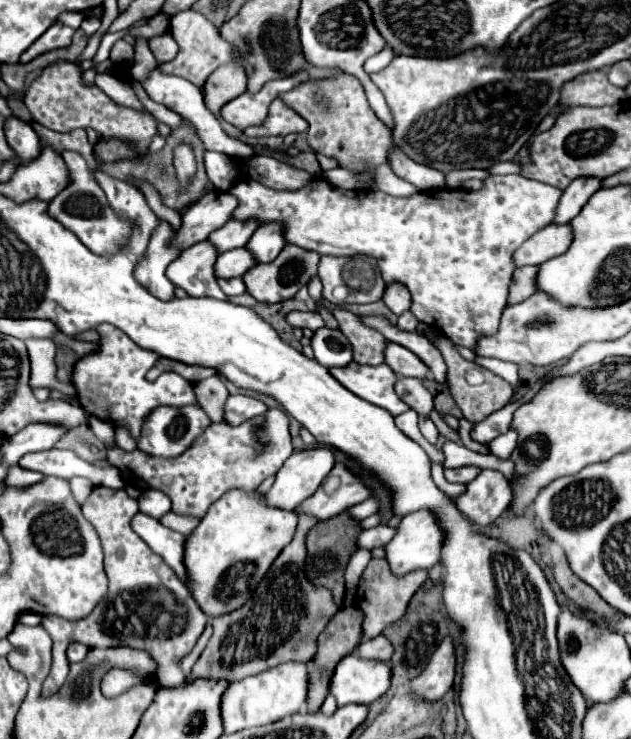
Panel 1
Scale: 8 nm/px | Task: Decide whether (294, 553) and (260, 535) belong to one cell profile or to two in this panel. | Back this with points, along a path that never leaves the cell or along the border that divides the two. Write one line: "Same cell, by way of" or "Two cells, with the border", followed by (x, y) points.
Two cells, with the border (254, 594), (254, 591), (258, 588), (260, 581), (266, 576), (276, 557), (280, 555), (282, 549), (286, 548), (286, 545), (293, 541), (299, 516)

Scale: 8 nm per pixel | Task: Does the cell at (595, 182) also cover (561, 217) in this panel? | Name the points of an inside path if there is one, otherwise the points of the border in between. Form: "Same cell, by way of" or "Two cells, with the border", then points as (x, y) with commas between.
Same cell, by way of (578, 199)

